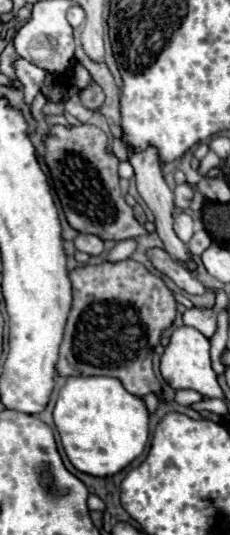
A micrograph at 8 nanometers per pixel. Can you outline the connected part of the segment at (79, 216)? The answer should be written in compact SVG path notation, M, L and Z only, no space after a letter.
M78 124L78 126L50 126L50 132L44 136L44 162L50 168L50 178L52 178L52 186L60 198L60 204L64 208L66 220L68 224L84 234L94 234L102 240L126 240L126 238L136 238L146 234L146 228L134 218L132 208L124 202L124 198L120 196L120 184L118 184L118 164L120 160L108 152L108 136L96 128L96 126L88 126L88 124Z

